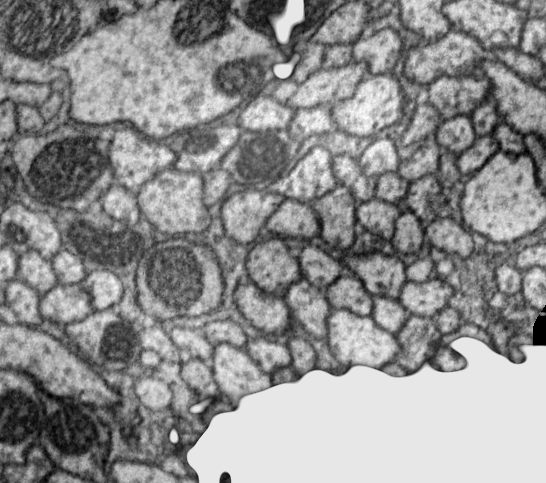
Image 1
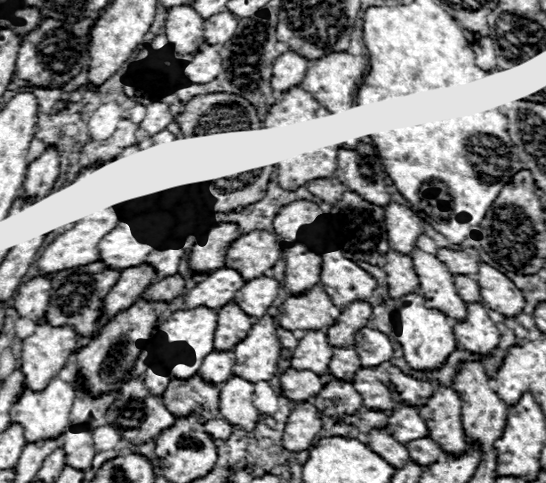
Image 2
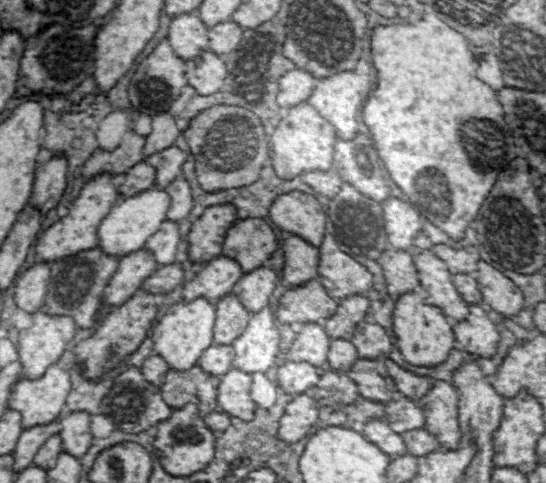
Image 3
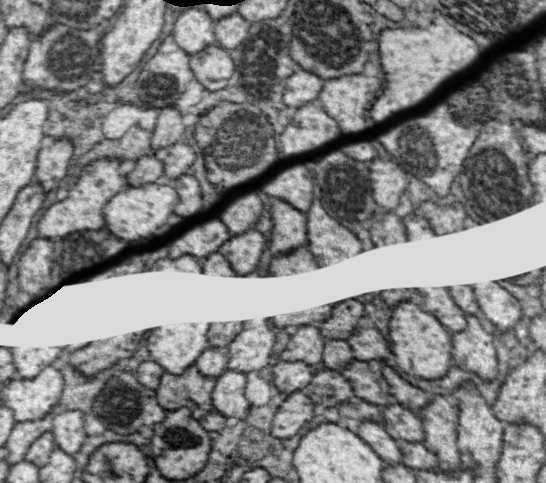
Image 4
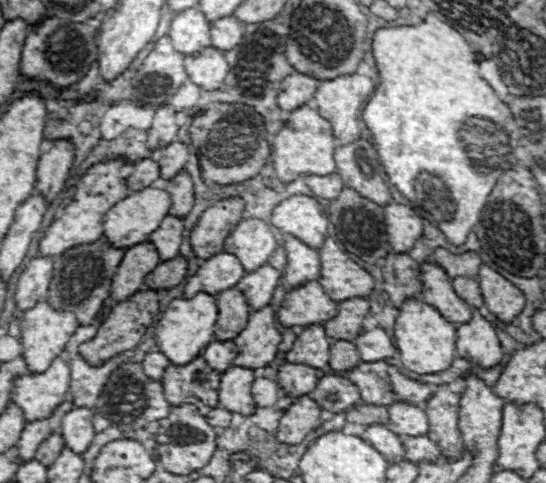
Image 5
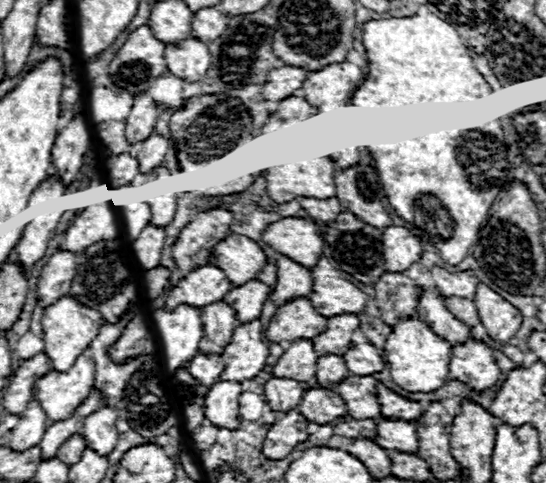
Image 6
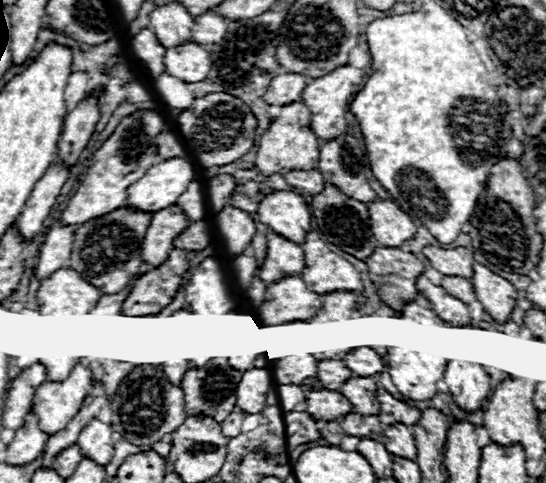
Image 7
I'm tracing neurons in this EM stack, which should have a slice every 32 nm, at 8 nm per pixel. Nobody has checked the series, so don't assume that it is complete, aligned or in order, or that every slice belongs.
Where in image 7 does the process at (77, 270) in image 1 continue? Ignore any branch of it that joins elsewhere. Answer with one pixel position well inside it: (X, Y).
(208, 29)

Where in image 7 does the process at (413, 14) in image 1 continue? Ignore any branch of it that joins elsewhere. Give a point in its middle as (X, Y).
(509, 417)

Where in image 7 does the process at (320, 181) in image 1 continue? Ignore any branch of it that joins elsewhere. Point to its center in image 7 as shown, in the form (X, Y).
(327, 271)

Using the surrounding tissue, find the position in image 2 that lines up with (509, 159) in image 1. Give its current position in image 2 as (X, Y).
(386, 478)

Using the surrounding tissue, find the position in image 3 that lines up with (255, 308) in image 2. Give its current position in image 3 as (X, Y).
(253, 302)

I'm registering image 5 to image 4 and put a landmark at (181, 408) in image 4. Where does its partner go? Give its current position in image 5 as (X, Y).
(186, 404)

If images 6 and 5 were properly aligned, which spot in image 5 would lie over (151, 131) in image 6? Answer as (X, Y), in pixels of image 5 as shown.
(174, 135)

